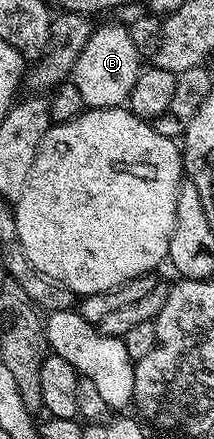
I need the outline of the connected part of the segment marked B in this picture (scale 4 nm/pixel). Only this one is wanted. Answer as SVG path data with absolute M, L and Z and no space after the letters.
M110 21L107 27L95 26L88 45L78 54L72 81L80 89L80 97L87 108L121 107L129 100L138 80L140 53L132 45L129 26Z

